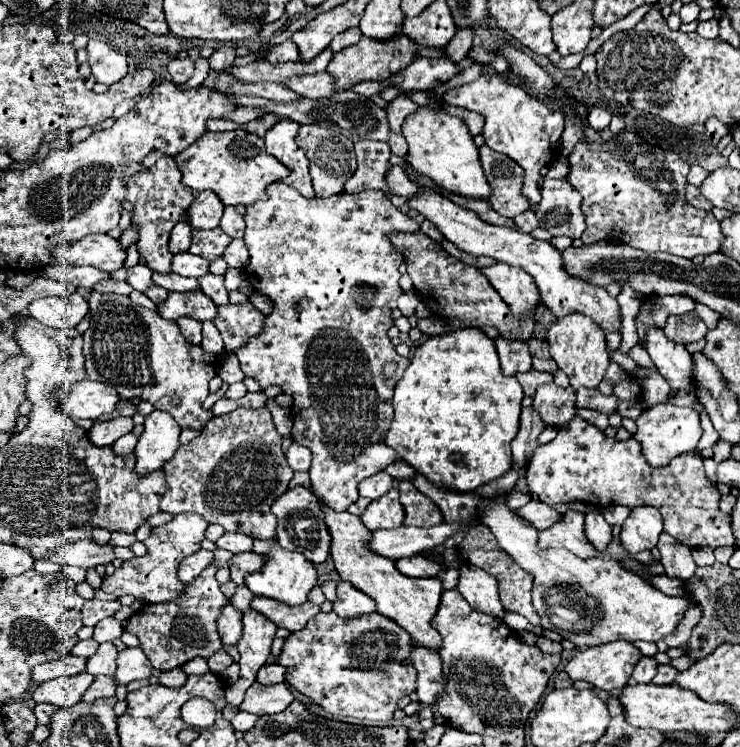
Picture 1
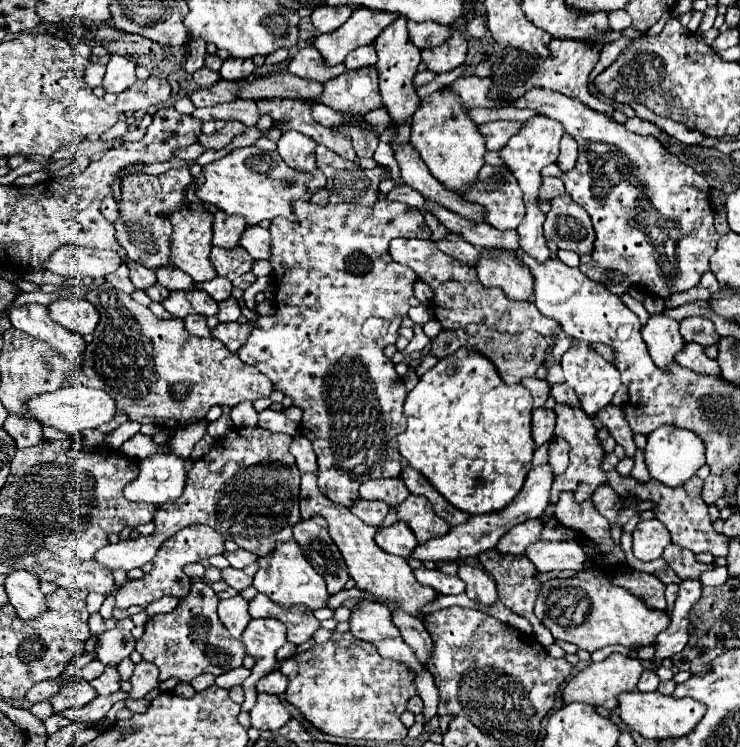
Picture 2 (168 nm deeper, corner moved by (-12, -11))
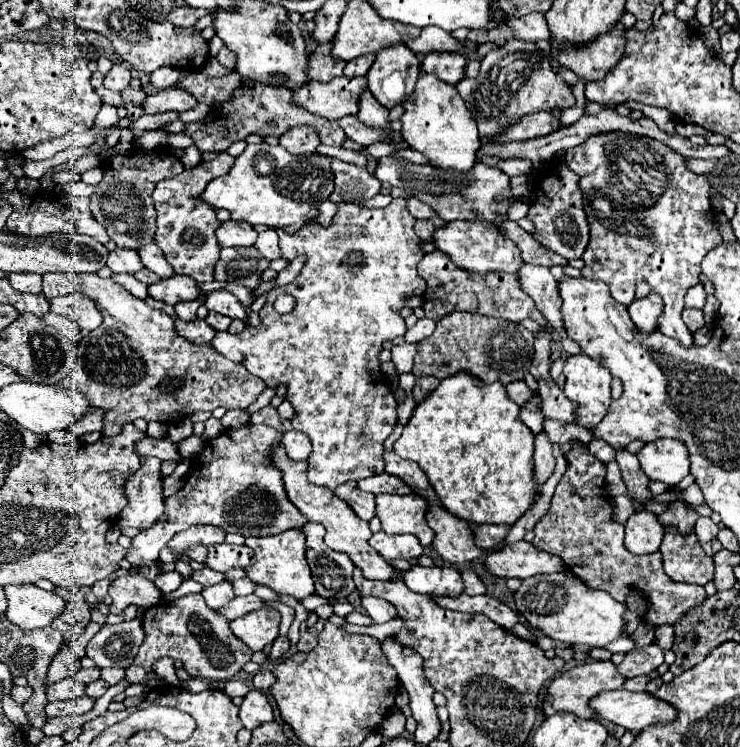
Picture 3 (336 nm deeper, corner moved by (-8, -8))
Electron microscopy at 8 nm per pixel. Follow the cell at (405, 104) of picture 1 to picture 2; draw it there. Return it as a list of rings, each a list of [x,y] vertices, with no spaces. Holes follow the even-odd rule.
[[[398,17],[392,25],[388,25],[382,35],[374,41],[376,53],[378,53],[378,61],[376,61],[376,69],[378,69],[378,83],[380,83],[380,95],[382,95],[382,105],[388,111],[388,115],[392,119],[396,119],[398,123],[402,121],[410,121],[412,113],[418,109],[420,99],[414,91],[414,75],[418,73],[418,63],[420,59],[420,49],[408,39],[408,31],[406,31],[406,19]]]

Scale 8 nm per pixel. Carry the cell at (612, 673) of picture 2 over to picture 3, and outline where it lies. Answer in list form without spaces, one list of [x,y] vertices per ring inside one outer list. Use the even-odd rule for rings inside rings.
[[[602,660],[584,662],[584,664],[574,666],[572,670],[564,672],[552,680],[552,684],[548,686],[546,700],[544,700],[544,712],[546,712],[546,716],[556,714],[556,712],[572,712],[580,718],[592,718],[594,710],[590,708],[590,700],[604,690],[624,688],[624,682],[626,682],[626,678],[620,676],[618,666],[614,662],[610,662],[610,660],[606,660],[606,662],[602,662]]]

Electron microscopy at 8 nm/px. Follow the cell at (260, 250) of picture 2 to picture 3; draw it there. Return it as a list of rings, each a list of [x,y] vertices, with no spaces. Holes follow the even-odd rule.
[[[268,228],[268,230],[260,232],[254,248],[256,248],[266,260],[276,260],[276,258],[280,258],[280,248],[278,248],[278,234],[276,234],[276,230]]]

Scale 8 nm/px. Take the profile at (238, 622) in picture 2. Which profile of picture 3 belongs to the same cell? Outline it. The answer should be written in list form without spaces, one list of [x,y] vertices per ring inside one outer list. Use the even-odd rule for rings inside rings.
[[[224,582],[224,584],[216,584],[212,588],[204,588],[202,590],[202,596],[206,600],[206,604],[212,608],[212,610],[220,610],[222,606],[226,606],[236,594],[232,590],[232,584],[230,582]]]

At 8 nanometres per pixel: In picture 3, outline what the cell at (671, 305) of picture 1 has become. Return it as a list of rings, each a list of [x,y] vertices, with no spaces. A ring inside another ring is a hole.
[[[696,284],[694,288],[688,290],[686,294],[686,308],[704,308],[704,302],[706,302],[706,292],[704,292],[704,286],[702,284]]]

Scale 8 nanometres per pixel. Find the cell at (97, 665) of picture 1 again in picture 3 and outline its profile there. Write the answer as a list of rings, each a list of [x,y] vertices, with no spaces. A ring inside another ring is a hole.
[[[102,678],[96,680],[96,682],[90,682],[90,684],[86,686],[86,694],[92,696],[92,698],[100,698],[106,690],[108,690],[108,684],[106,684]]]

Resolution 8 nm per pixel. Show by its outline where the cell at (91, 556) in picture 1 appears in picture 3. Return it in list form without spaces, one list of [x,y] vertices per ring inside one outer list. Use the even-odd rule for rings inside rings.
[[[246,424],[232,434],[222,434],[204,444],[202,452],[192,460],[194,474],[172,496],[166,498],[166,510],[160,520],[132,538],[126,560],[132,566],[144,566],[156,560],[166,542],[180,530],[194,524],[212,524],[224,532],[238,532],[242,536],[274,536],[290,528],[302,528],[306,522],[296,506],[288,500],[282,472],[272,464],[270,452],[282,442],[282,434],[272,426]]]

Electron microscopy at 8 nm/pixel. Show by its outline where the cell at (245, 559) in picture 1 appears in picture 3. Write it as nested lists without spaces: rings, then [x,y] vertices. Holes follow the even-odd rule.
[[[204,566],[202,570],[192,572],[192,578],[194,578],[196,582],[200,582],[204,588],[208,588],[208,586],[214,586],[214,584],[224,582],[224,580],[226,580],[226,574],[224,574],[224,572],[216,572],[216,570]]]

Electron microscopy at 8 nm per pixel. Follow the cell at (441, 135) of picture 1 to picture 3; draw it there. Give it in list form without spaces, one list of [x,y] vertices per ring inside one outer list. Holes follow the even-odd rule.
[[[422,72],[414,92],[404,100],[404,114],[400,120],[404,140],[410,144],[410,148],[424,154],[434,168],[468,170],[476,164],[476,154],[482,146],[476,120],[452,84],[442,82],[434,74]]]

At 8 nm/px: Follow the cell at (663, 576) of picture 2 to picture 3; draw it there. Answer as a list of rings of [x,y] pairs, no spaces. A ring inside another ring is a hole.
[[[574,448],[566,454],[568,468],[556,486],[548,514],[534,528],[534,544],[540,550],[562,556],[566,568],[582,578],[588,586],[610,592],[624,602],[630,588],[644,592],[650,598],[646,622],[652,626],[674,624],[686,610],[702,604],[706,598],[704,586],[680,584],[670,580],[662,568],[660,552],[650,556],[634,556],[624,546],[624,526],[612,520],[612,500],[604,490],[606,466],[596,460],[586,448]]]

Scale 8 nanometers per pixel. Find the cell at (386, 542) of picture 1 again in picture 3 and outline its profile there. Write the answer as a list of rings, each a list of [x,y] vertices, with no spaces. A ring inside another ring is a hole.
[[[542,432],[536,436],[536,448],[534,448],[534,484],[538,490],[552,476],[552,472],[554,472],[552,444],[548,442],[546,434]]]

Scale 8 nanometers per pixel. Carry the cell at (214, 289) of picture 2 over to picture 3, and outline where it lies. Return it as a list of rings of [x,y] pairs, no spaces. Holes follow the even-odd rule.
[[[212,290],[212,292],[206,292],[206,302],[204,306],[208,310],[214,310],[214,312],[220,312],[220,314],[226,314],[230,318],[240,318],[244,320],[246,318],[246,310],[244,306],[238,302],[238,298],[228,292],[228,290]]]

